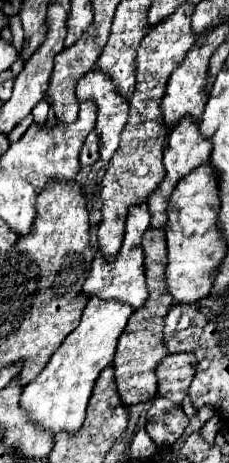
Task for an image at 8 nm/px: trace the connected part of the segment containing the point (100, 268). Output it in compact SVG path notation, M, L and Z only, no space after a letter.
M141 202L141 204L135 204L131 206L129 210L129 216L127 216L127 228L125 228L125 238L123 238L123 246L119 250L119 254L107 262L103 258L103 254L95 254L95 260L93 260L93 266L91 266L91 272L83 284L83 294L87 296L99 296L103 300L121 300L121 302L127 302L131 304L133 308L139 308L143 306L143 302L147 300L147 284L145 284L145 278L143 278L143 248L141 248L141 236L143 232L149 228L149 216L151 212L147 210L147 202Z

